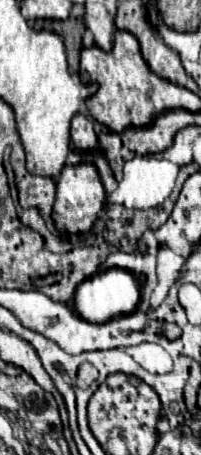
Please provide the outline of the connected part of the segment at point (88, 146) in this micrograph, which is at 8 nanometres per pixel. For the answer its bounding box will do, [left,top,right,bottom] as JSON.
[70,114,98,150]

